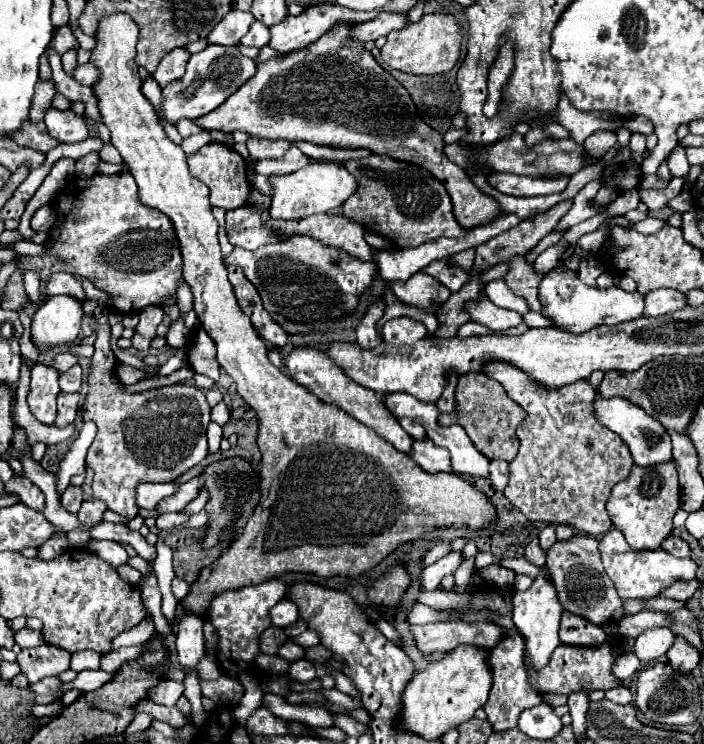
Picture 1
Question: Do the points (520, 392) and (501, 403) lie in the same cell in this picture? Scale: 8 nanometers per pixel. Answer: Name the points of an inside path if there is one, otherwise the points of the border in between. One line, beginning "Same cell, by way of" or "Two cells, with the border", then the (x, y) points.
Two cells, with the border (487, 374), (490, 376), (490, 379), (498, 381), (510, 396), (510, 399), (518, 403), (527, 413), (527, 417), (516, 429), (516, 435), (519, 439)

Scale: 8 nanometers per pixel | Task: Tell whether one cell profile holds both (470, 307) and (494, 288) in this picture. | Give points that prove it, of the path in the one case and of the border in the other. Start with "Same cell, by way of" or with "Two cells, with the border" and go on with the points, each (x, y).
Two cells, with the border (482, 291), (498, 307), (517, 311), (523, 316)

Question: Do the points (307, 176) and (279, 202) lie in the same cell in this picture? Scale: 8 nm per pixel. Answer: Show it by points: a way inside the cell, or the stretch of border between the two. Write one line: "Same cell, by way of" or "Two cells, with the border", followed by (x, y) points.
Same cell, by way of (301, 186), (279, 200)

